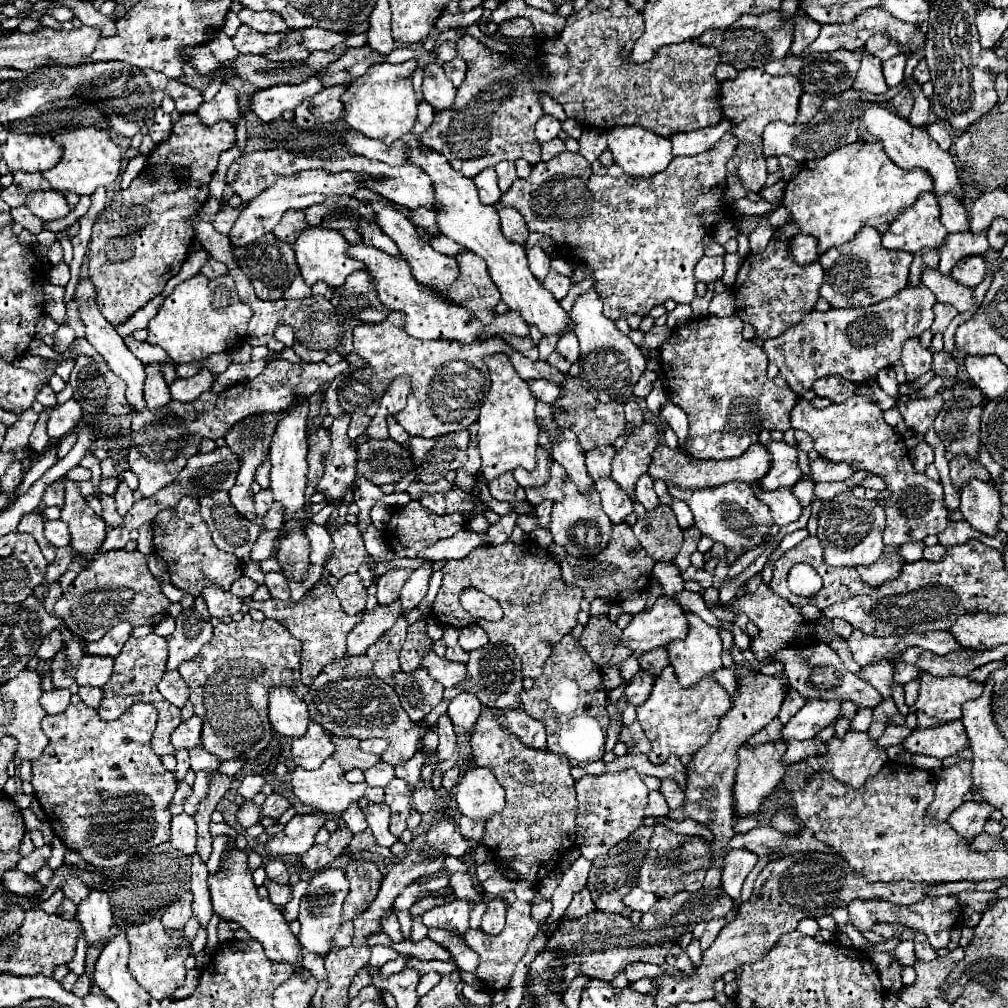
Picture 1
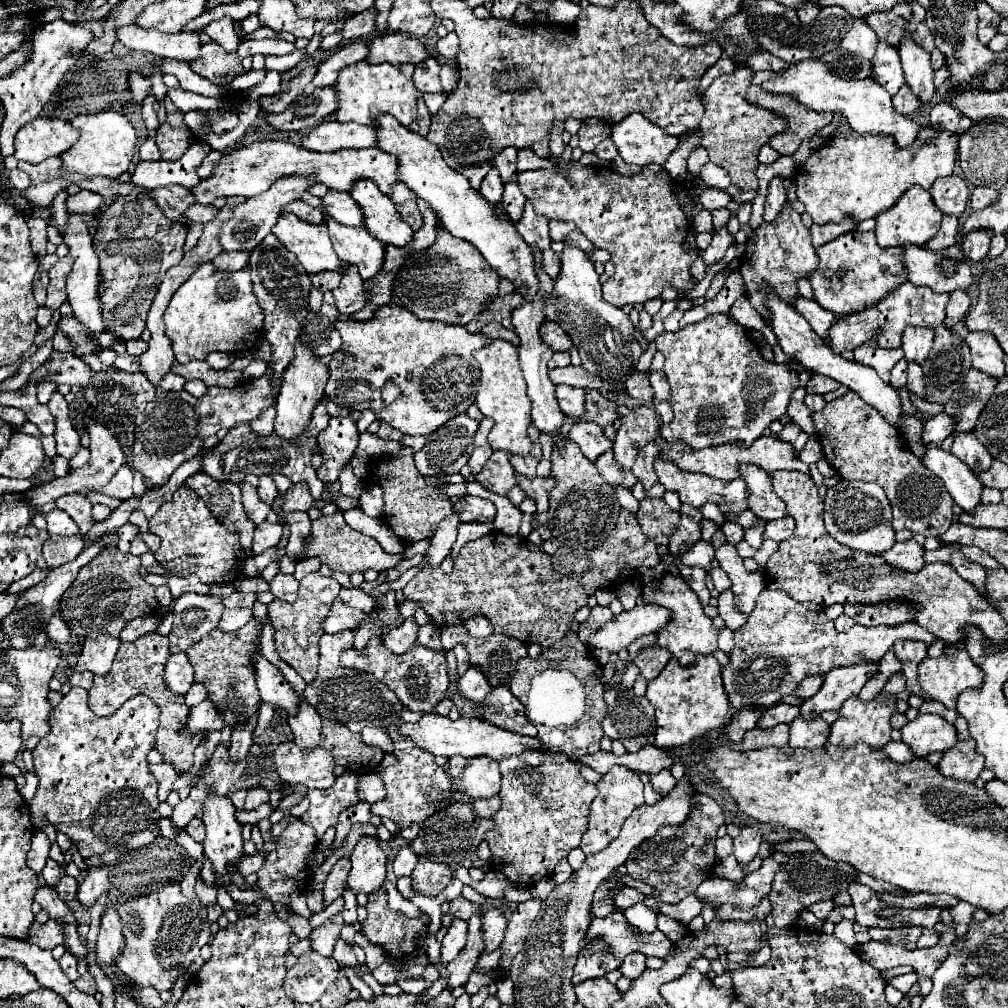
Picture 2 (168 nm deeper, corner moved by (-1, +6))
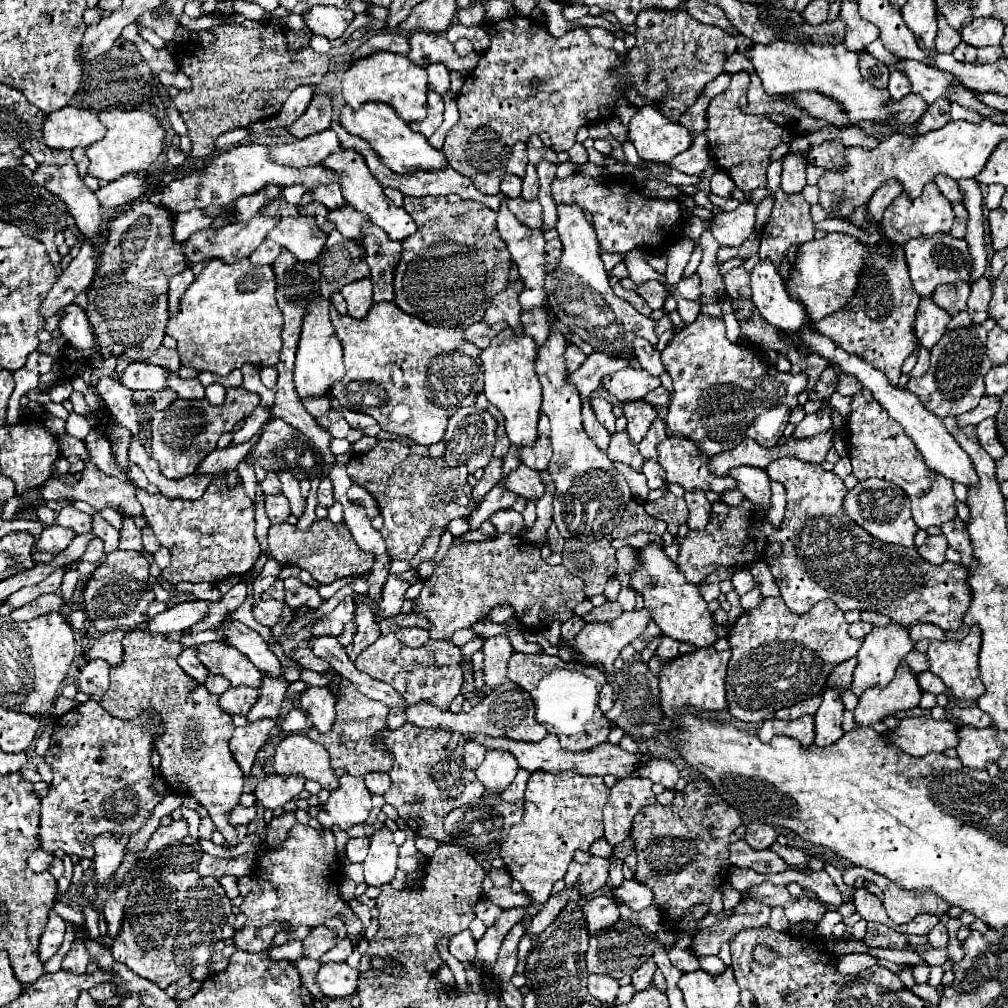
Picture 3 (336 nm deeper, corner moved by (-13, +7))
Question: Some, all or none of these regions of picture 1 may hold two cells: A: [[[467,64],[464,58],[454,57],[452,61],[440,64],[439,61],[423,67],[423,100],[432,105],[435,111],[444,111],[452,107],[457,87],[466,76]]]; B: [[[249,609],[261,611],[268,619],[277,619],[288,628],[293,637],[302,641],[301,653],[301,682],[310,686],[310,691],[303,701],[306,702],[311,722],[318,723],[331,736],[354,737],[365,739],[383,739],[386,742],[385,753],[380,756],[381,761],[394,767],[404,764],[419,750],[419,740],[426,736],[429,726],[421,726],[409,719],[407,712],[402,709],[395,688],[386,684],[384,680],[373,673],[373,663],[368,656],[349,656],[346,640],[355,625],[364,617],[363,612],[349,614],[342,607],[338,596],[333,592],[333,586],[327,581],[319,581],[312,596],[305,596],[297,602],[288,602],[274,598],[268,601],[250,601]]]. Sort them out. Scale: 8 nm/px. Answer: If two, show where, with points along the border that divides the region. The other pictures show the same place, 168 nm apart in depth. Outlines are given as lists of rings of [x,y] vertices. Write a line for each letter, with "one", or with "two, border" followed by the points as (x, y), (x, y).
A: two, border (442, 64), (441, 69), (443, 73), (456, 88)
B: two, border (348, 656), (335, 663), (329, 663), (312, 680), (310, 685)

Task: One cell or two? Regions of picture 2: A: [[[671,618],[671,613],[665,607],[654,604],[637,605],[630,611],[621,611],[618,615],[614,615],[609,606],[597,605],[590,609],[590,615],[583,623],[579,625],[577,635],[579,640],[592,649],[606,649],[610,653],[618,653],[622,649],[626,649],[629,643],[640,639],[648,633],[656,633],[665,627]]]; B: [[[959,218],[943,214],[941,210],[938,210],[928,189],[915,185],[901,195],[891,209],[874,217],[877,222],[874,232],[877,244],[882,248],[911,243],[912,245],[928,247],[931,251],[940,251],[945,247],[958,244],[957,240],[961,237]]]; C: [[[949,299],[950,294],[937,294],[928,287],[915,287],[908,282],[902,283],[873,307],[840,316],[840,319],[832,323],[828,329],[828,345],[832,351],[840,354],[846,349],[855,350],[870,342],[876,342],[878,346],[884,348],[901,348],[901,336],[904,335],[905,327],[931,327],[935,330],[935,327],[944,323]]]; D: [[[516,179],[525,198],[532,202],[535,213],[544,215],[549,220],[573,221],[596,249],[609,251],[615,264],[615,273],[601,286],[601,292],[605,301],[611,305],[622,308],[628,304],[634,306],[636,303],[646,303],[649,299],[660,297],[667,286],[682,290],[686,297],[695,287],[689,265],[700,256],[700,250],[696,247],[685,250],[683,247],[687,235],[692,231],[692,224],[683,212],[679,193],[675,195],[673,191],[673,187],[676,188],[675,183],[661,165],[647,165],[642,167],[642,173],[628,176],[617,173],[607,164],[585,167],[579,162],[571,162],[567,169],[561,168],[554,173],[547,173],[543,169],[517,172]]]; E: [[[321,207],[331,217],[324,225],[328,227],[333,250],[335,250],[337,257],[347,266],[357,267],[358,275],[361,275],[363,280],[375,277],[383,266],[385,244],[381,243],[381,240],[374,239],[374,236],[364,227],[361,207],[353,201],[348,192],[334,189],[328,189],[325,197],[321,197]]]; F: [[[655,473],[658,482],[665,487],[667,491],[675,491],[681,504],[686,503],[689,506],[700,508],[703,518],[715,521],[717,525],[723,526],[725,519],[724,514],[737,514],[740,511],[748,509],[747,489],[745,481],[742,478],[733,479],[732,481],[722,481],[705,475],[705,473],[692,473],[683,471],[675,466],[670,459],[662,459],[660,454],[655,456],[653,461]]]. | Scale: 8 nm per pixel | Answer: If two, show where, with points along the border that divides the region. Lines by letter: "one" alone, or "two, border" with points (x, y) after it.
A: two, border (614, 615), (599, 628), (586, 643)
B: two, border (943, 214), (938, 229), (923, 245)
C: one
D: one
E: two, border (331, 218), (345, 225), (363, 226)
F: two, border (700, 508), (706, 501), (712, 501), (723, 514)

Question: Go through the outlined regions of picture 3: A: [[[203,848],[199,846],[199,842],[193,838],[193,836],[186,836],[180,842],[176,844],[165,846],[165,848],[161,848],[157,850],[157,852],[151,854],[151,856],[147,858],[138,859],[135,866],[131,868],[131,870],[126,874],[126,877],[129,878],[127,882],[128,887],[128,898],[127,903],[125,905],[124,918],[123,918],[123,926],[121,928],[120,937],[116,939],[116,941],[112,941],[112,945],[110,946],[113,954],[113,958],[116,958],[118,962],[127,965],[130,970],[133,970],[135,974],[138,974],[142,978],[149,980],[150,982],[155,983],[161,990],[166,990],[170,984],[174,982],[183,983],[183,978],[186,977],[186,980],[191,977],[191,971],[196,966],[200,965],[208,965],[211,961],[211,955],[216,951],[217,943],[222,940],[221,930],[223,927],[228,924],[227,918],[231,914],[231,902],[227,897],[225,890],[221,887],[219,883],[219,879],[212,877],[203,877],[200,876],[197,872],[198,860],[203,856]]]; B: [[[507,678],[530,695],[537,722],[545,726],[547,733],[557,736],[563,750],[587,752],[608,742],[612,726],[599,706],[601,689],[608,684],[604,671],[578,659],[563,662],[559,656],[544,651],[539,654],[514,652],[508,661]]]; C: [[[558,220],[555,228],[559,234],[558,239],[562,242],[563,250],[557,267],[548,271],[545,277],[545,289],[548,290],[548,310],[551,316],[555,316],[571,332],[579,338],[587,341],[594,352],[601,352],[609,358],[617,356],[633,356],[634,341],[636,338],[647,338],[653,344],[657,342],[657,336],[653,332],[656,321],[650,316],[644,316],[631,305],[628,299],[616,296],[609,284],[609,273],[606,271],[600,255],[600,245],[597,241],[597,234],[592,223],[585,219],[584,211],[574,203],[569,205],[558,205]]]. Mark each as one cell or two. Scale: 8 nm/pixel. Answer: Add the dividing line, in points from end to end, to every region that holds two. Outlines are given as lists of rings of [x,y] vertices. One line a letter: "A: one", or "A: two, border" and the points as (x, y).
A: one
B: one
C: one

